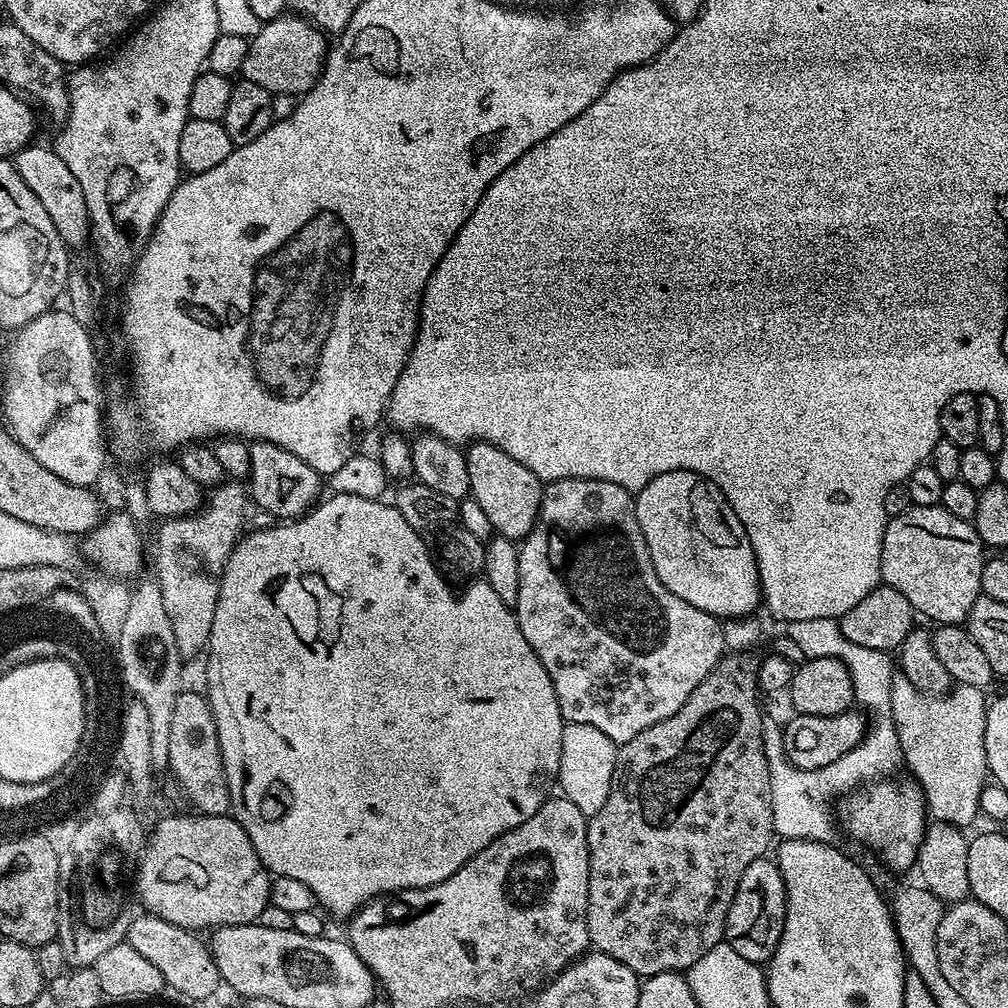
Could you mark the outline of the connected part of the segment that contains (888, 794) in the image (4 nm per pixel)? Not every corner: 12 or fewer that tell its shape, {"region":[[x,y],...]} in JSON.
{"region":[[911,778],[839,801],[838,824],[896,872],[916,863],[930,817]]}

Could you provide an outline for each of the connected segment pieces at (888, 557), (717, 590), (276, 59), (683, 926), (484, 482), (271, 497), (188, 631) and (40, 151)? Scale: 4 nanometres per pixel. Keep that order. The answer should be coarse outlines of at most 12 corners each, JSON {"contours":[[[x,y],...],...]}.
{"contours":[[[891,517],[880,579],[913,613],[963,625],[986,549],[971,520]],[[690,470],[635,493],[654,574],[717,618],[761,607],[738,514]],[[295,14],[261,23],[243,79],[299,98],[320,79],[325,33]],[[751,651],[619,745],[588,943],[641,978],[724,940],[773,847]],[[493,444],[464,457],[494,533],[523,540],[545,485]],[[248,444],[250,500],[287,522],[321,499],[302,458]],[[246,488],[211,489],[156,532],[181,657],[205,651]],[[33,142],[16,153],[64,243],[90,236],[86,202],[66,162]]]}

